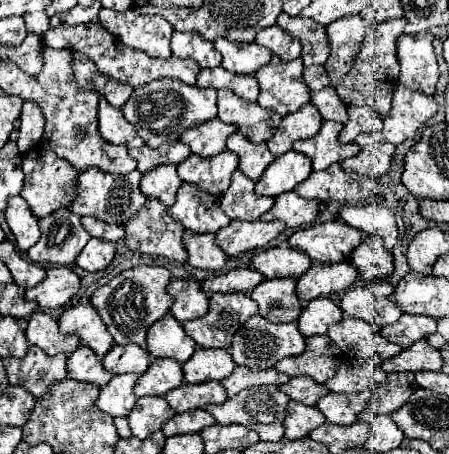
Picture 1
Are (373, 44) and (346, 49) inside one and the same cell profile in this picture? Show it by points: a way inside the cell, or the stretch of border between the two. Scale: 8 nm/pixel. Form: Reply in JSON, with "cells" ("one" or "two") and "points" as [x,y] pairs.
{"cells":"two","points":[[335,88],[345,77],[345,74],[348,74],[349,70],[354,66],[354,61],[360,52],[364,39]]}

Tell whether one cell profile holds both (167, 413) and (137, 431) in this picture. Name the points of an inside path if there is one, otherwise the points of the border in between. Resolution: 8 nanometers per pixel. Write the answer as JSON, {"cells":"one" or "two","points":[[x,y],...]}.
{"cells":"one","points":[[151,420]]}

